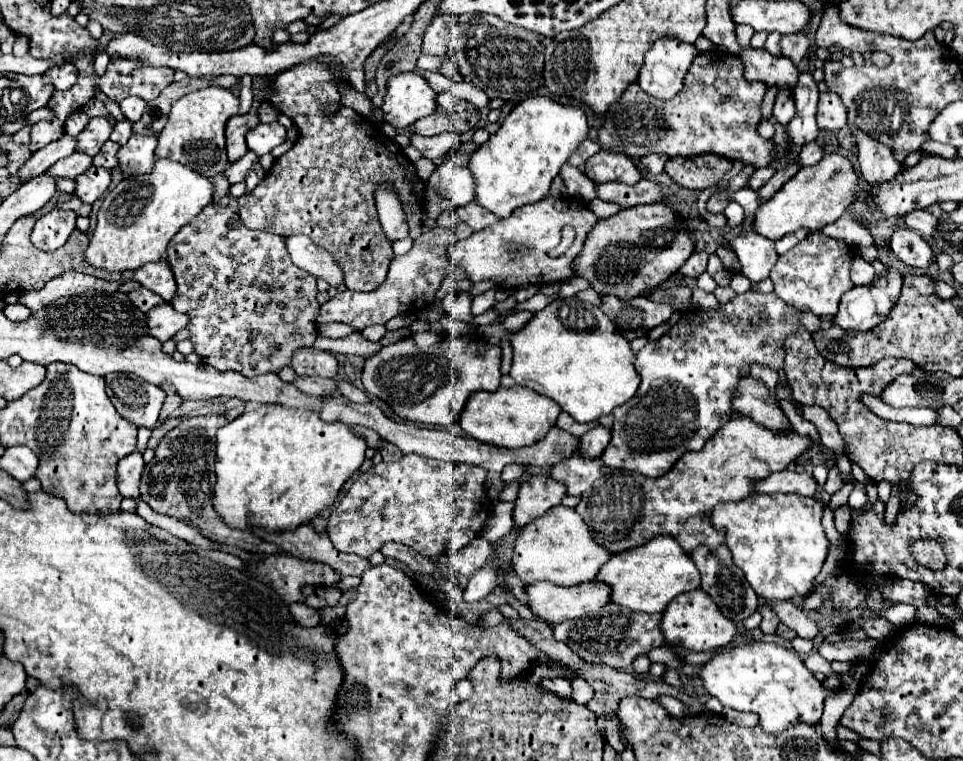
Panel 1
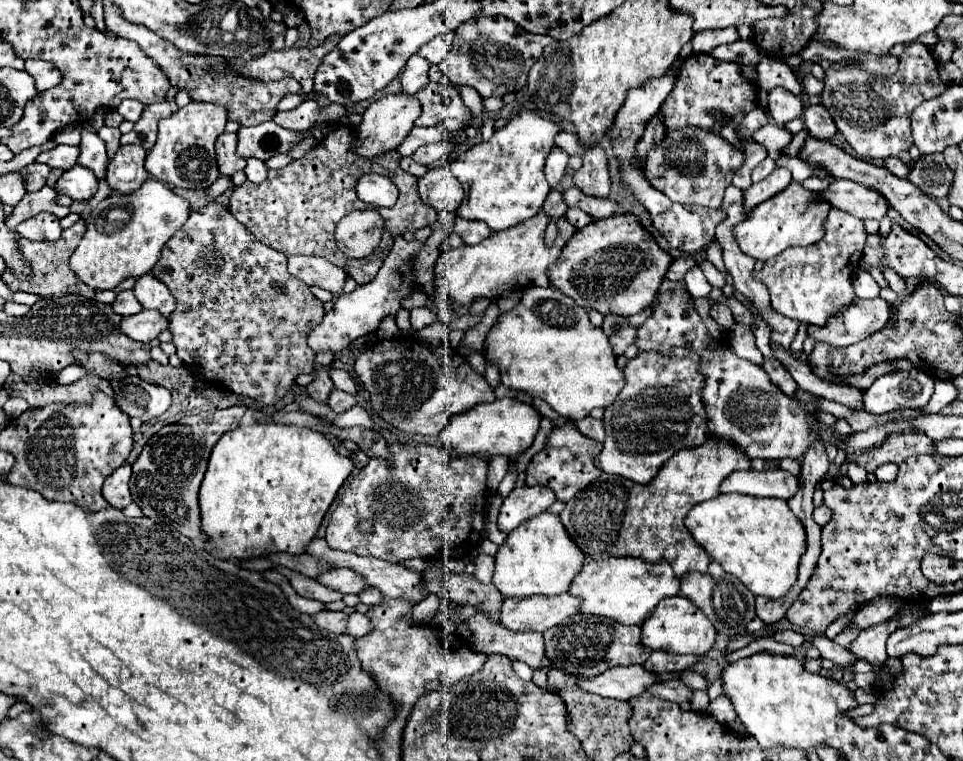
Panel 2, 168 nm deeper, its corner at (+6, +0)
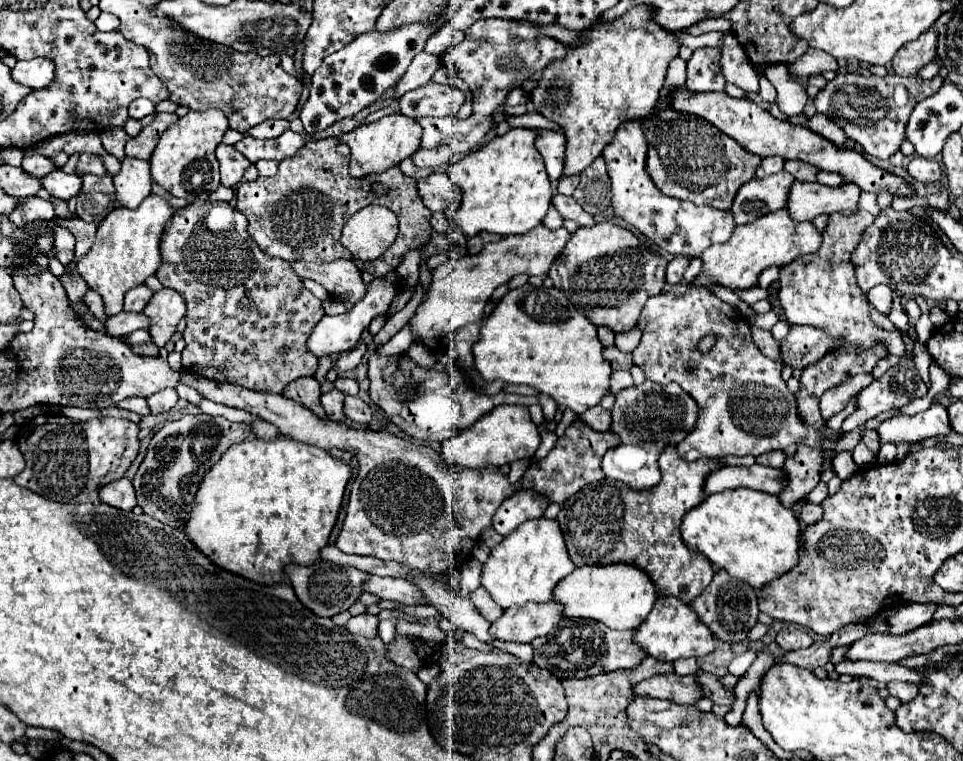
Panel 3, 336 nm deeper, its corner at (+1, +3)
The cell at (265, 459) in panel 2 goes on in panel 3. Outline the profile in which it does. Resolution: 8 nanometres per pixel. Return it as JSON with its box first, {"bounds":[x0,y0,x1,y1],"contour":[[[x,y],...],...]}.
{"bounds":[188,434,352,584],"contour":[[[278,434],[272,440],[252,438],[232,444],[222,458],[206,472],[198,494],[192,502],[192,514],[188,520],[188,538],[198,550],[204,550],[212,562],[232,570],[260,584],[282,582],[282,570],[286,564],[310,566],[318,560],[320,550],[328,544],[330,532],[338,518],[344,488],[352,476],[352,468],[334,458],[330,452],[298,442],[290,436]]]}

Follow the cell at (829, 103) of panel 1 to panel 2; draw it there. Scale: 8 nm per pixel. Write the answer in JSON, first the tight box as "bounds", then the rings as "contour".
{"bounds":[803,105,837,141],"contour":[[[809,105],[803,113],[803,123],[809,129],[809,133],[817,139],[829,141],[837,133],[835,121],[831,119],[831,115],[823,105]]]}

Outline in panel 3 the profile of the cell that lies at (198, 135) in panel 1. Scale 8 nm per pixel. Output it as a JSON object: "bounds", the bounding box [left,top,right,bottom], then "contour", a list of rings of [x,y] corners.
{"bounds":[150,108,228,200],"contour":[[[210,108],[204,112],[190,110],[162,134],[150,158],[152,178],[174,196],[182,196],[188,200],[206,198],[220,186],[218,160],[214,156],[214,150],[222,142],[226,130],[228,130],[228,118],[222,110],[218,108]]]}

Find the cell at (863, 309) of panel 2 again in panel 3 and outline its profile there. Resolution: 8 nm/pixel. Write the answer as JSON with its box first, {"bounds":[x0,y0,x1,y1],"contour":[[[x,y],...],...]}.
{"bounds":[780,326,840,368],"contour":[[[792,326],[788,338],[780,344],[784,364],[792,368],[806,368],[808,364],[816,364],[828,350],[834,350],[840,344],[840,338],[826,334],[814,326]]]}

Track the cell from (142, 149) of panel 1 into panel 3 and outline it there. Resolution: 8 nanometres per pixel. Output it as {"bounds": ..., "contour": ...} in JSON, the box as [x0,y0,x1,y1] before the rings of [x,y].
{"bounds":[114,158,150,208],"contour":[[[124,158],[120,172],[114,176],[116,200],[126,206],[134,208],[150,194],[150,162],[140,158]]]}

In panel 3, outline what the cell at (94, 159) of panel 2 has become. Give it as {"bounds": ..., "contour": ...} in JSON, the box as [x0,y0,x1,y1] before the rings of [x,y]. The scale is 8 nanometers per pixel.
{"bounds":[76,154,106,176],"contour":[[[80,154],[80,160],[78,160],[78,166],[76,166],[76,174],[96,174],[96,176],[104,176],[106,174],[106,168],[102,164],[102,156],[98,154]]]}

